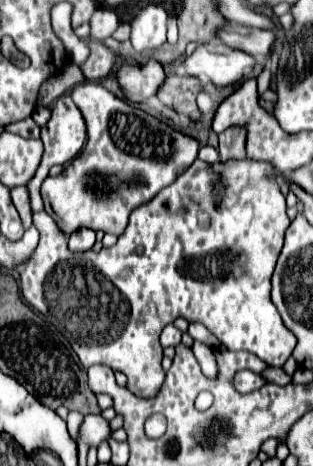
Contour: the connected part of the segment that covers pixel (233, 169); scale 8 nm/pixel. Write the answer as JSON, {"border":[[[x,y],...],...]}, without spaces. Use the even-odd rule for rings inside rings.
{"border":[[[230,158],[224,166],[210,166],[206,162],[194,160],[194,164],[176,182],[172,182],[170,186],[160,190],[144,206],[138,206],[136,210],[132,210],[130,222],[128,222],[124,234],[118,236],[118,242],[112,248],[102,248],[98,254],[92,252],[92,250],[88,250],[88,252],[70,252],[68,244],[64,240],[64,232],[56,226],[56,222],[46,212],[34,212],[34,226],[40,232],[40,242],[38,242],[38,248],[34,250],[32,258],[26,262],[26,266],[22,268],[22,274],[20,274],[22,296],[30,306],[34,306],[38,312],[42,312],[64,334],[64,338],[72,344],[72,350],[78,354],[80,364],[84,368],[90,368],[94,364],[104,364],[104,366],[110,366],[112,370],[124,372],[128,376],[128,390],[132,390],[136,396],[152,398],[154,394],[158,394],[158,390],[160,390],[160,386],[164,382],[164,369],[160,366],[164,353],[159,337],[162,330],[164,330],[164,326],[174,322],[180,316],[186,318],[186,320],[204,324],[220,340],[220,344],[226,346],[228,350],[246,350],[246,352],[256,354],[260,360],[268,362],[268,366],[282,366],[292,356],[292,350],[296,346],[296,336],[284,326],[276,306],[270,300],[270,290],[272,290],[270,278],[272,278],[274,266],[276,266],[276,258],[278,258],[278,254],[282,250],[284,232],[290,226],[290,220],[286,216],[286,200],[284,200],[284,194],[280,192],[276,174],[278,172],[276,172],[276,168],[272,168],[272,164],[252,162],[250,158],[244,158],[244,160]],[[110,284],[118,290],[118,294],[112,294]]]}

